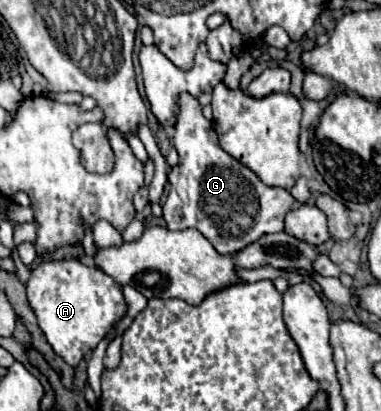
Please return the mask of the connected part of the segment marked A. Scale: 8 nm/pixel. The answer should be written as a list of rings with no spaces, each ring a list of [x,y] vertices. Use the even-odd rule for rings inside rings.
[[[77,259],[39,263],[31,271],[31,279],[27,281],[27,299],[29,299],[31,309],[37,315],[37,323],[41,327],[47,343],[51,345],[55,355],[59,355],[71,367],[77,367],[77,363],[83,359],[83,355],[89,349],[95,349],[97,343],[105,337],[105,333],[111,329],[111,325],[121,321],[121,317],[127,311],[127,305],[125,305],[125,299],[121,293],[121,285],[115,283],[109,275],[105,275],[101,269],[87,267],[87,265],[79,263]]]

